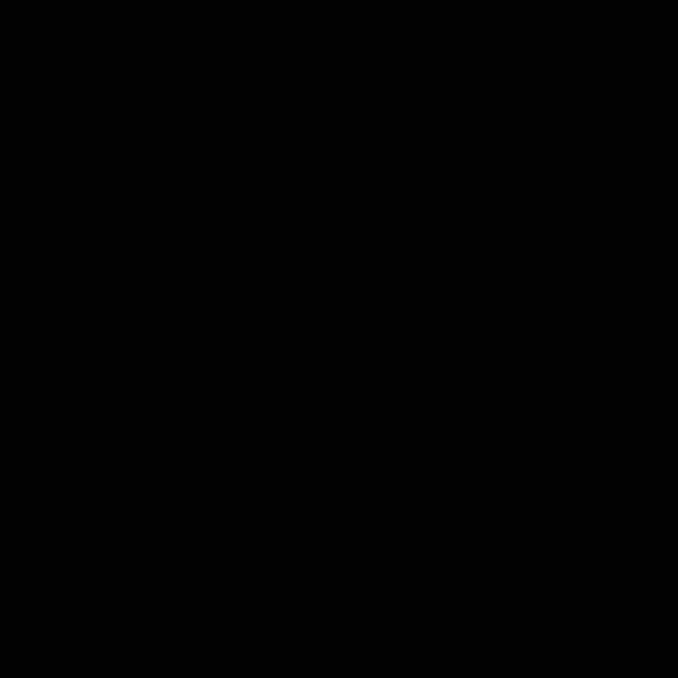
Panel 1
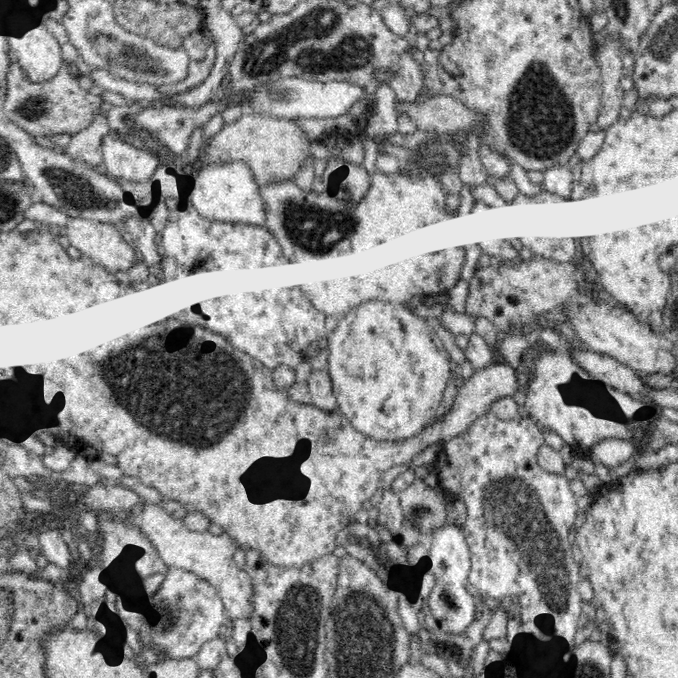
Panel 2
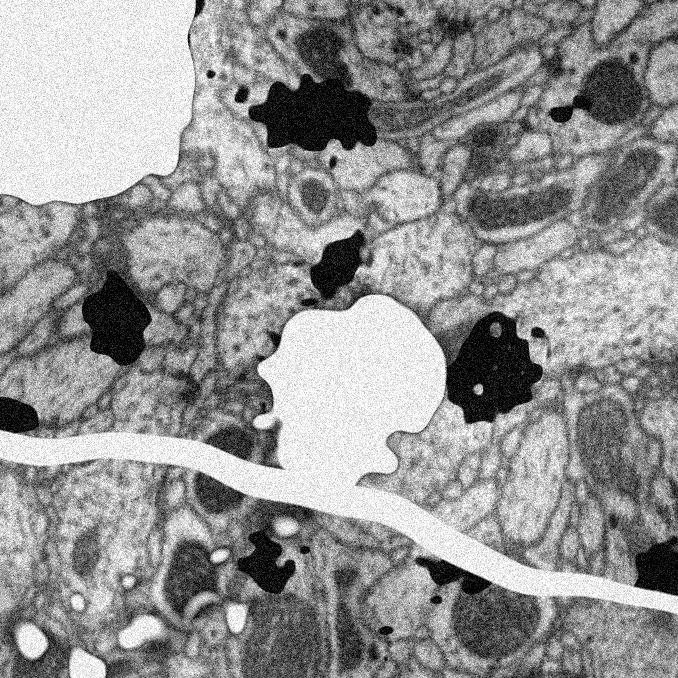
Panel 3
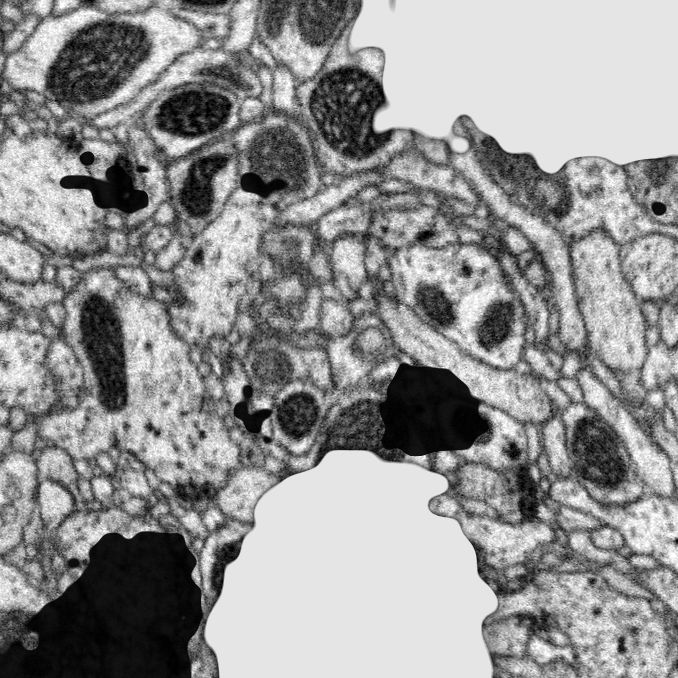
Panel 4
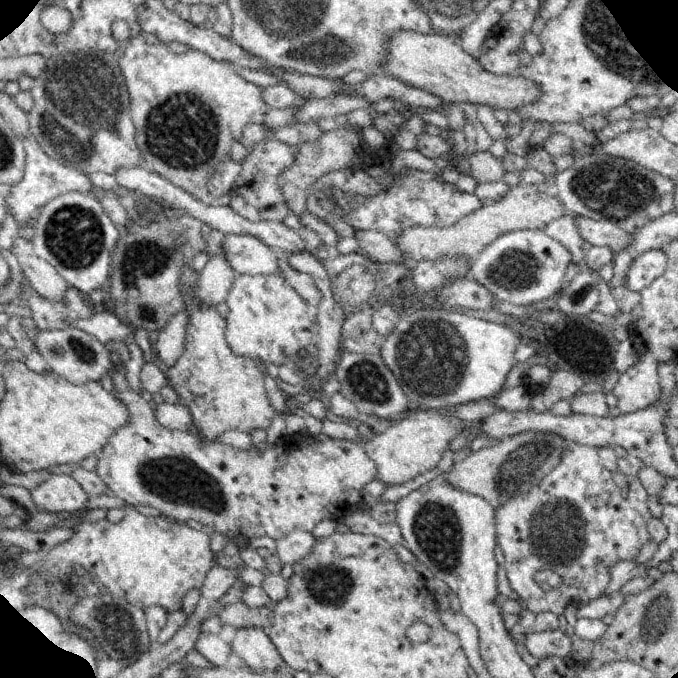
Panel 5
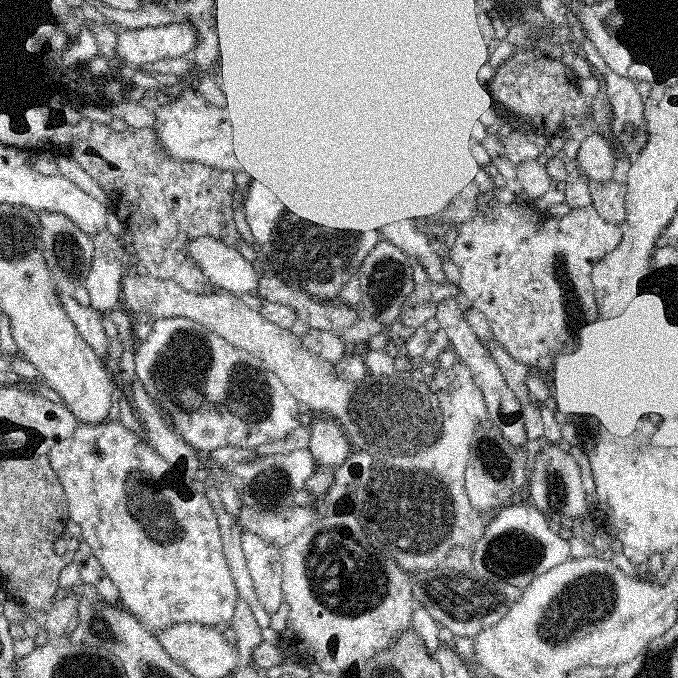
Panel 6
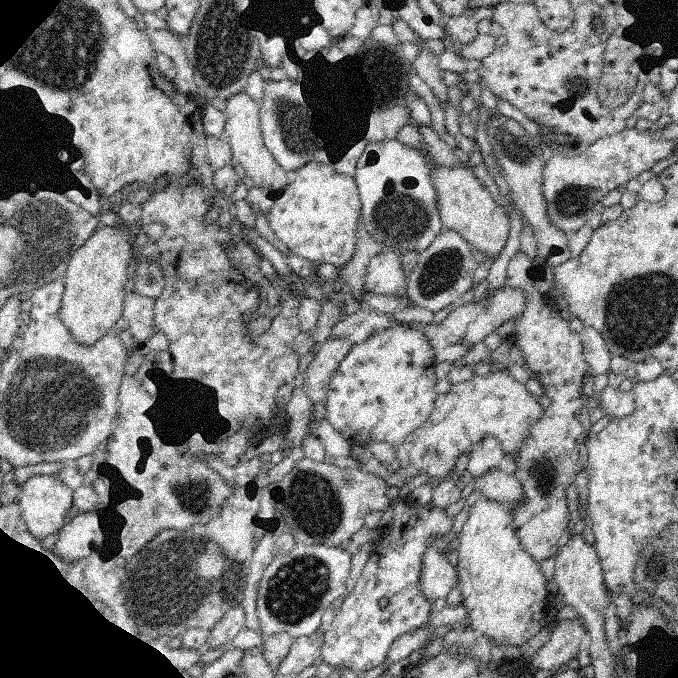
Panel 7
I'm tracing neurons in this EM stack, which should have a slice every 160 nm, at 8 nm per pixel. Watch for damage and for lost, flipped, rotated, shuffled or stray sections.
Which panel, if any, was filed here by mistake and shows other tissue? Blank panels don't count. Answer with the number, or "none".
none

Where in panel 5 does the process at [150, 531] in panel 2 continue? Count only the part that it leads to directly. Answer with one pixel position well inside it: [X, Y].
[189, 109]

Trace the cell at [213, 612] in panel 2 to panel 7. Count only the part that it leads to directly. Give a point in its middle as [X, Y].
[55, 399]

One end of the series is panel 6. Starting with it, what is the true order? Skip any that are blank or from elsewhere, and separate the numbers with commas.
6, 4, 5, 7, 3, 2

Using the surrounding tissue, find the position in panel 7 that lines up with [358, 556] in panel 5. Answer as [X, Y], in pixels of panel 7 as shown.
[603, 281]

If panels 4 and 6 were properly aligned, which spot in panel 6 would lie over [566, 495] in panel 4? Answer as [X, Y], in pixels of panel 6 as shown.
[99, 198]

